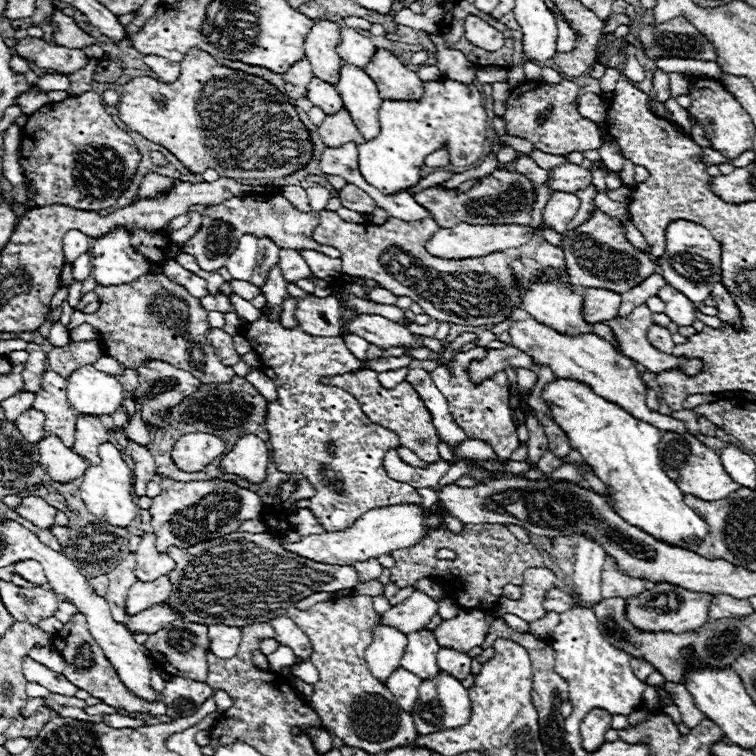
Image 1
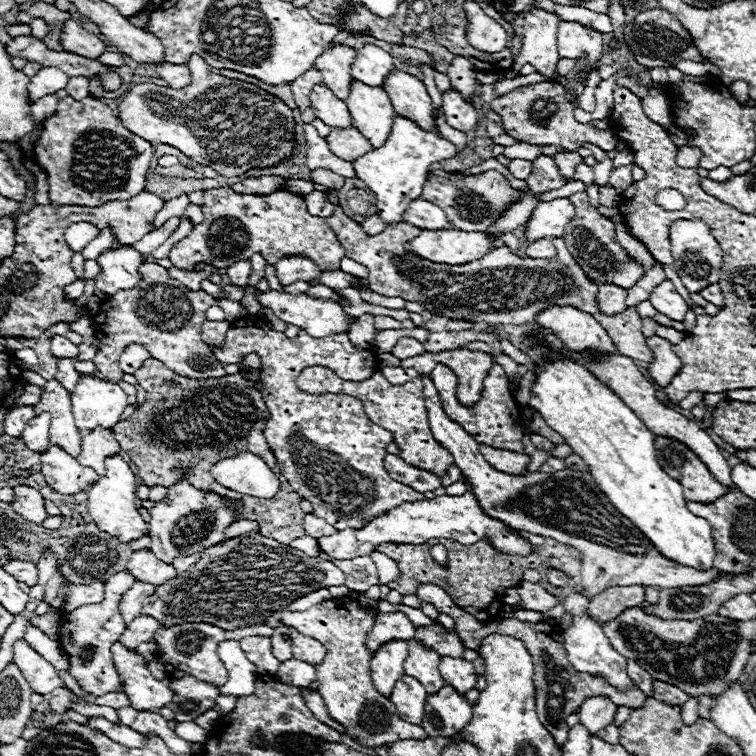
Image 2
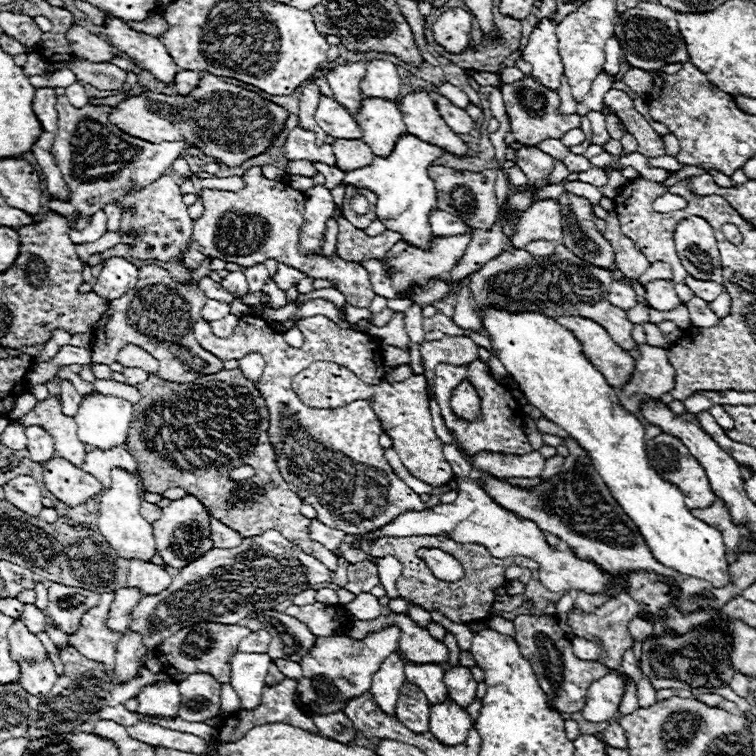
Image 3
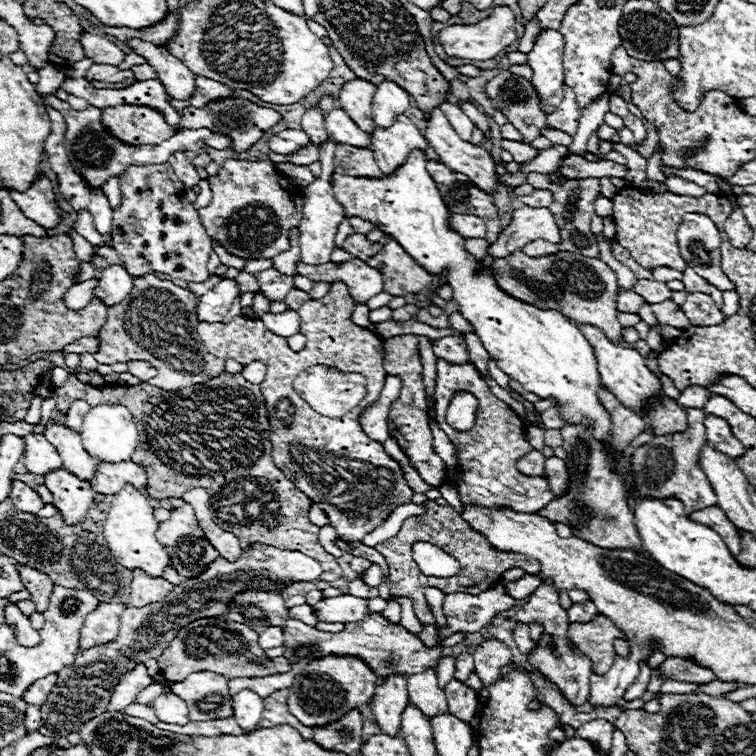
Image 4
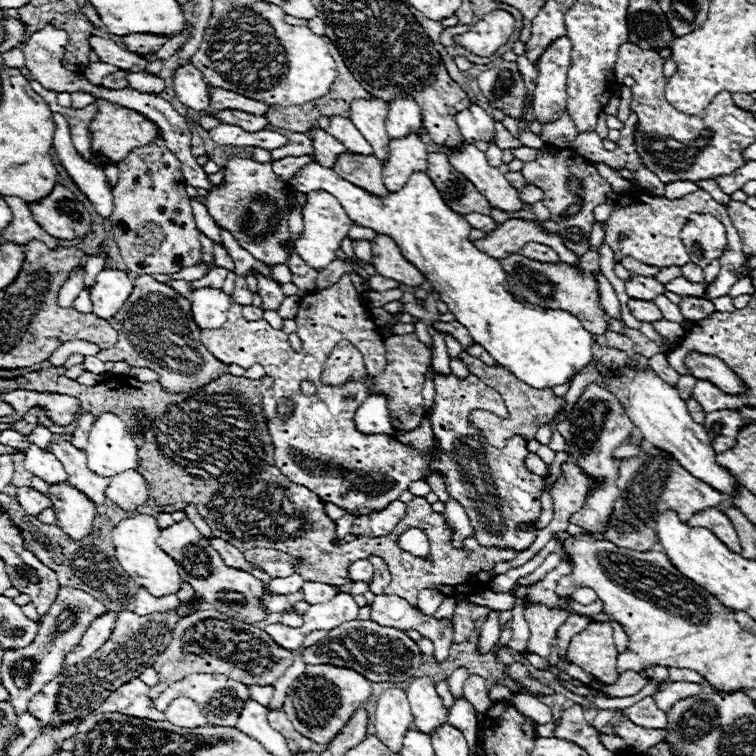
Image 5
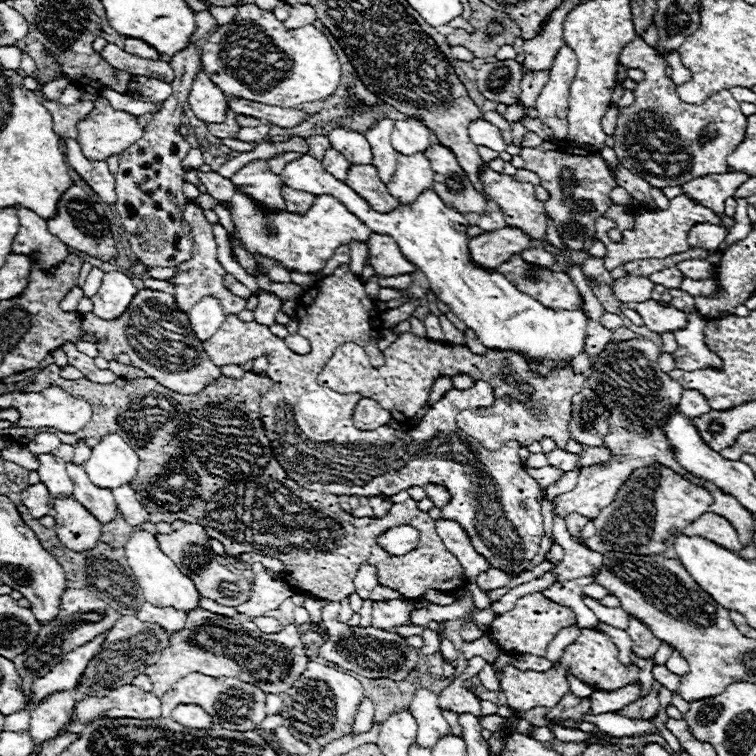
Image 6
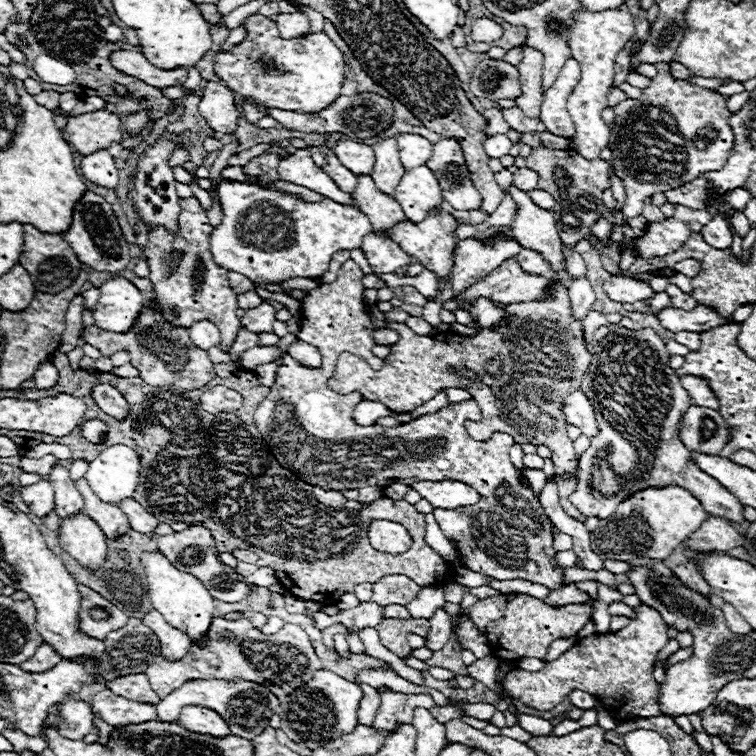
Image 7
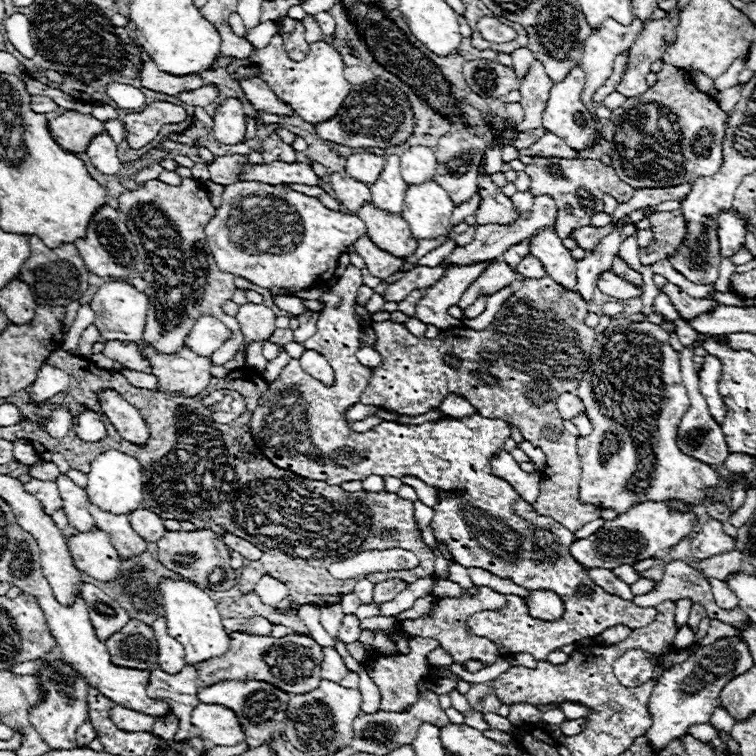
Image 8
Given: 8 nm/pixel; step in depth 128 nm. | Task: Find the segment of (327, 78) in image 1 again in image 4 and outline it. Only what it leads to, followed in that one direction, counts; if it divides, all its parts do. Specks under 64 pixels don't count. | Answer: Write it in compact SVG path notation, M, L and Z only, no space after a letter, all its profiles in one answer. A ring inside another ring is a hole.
M352 80L344 84L340 92L340 108L348 112L348 116L354 120L354 124L364 130L368 136L374 132L376 124L372 120L372 96L376 92L374 84L368 84L366 80Z

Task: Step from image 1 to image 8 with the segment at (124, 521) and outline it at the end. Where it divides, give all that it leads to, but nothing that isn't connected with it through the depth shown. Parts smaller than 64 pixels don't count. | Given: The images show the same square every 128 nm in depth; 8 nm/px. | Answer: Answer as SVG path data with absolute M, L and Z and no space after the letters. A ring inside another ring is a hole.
M162 580L160 582L164 608L166 608L166 620L168 620L168 634L176 636L180 644L184 644L186 650L186 664L198 664L210 658L224 656L230 650L230 636L226 634L222 626L222 616L216 610L216 604L212 598L196 588L192 582L176 582L176 580Z

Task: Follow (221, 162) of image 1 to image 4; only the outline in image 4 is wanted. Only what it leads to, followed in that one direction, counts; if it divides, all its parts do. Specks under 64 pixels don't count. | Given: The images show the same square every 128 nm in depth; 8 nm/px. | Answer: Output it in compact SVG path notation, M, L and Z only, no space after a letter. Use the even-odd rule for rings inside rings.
M228 98L228 100L220 100L220 102L212 102L204 108L184 108L182 112L182 122L180 128L182 130L196 130L196 128L212 128L214 132L228 132L228 136L234 138L234 150L236 152L244 152L248 150L254 142L258 142L264 132L268 128L272 128L274 124L280 122L280 114L276 110L270 108L260 108L248 100L242 98ZM134 104L102 108L102 126L130 146L156 146L178 132L164 122L160 112Z

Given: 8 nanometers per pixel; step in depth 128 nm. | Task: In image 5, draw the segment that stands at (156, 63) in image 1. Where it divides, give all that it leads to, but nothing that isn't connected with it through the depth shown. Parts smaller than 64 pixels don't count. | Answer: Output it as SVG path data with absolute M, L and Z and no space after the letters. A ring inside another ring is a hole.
M210 86L210 110L242 110L248 114L264 116L268 112L268 104L240 96L236 92L228 92L222 88Z

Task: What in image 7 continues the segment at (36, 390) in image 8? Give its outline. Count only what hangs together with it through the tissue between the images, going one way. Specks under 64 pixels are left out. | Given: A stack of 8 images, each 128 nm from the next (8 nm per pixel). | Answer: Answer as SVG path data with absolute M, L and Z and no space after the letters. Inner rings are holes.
M44 362L34 376L34 384L38 390L48 390L58 382L58 370L54 368L52 362Z

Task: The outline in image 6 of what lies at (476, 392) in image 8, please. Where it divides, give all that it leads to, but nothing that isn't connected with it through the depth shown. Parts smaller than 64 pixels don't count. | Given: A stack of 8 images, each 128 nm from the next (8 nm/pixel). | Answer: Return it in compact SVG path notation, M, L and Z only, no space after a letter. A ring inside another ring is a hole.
M412 332L400 334L396 342L386 348L384 358L386 362L382 368L373 368L362 347L352 342L341 344L318 376L318 384L342 394L358 392L362 398L376 400L392 414L393 420L403 422L412 418L426 404L430 388L440 376L452 378L456 374L466 374L472 380L486 380L494 392L492 406L458 414L457 425L468 436L476 438L488 450L496 450L508 440L532 444L540 442L542 438L552 438L558 448L566 450L566 442L570 440L568 424L572 396L586 386L586 376L574 374L572 362L560 362L548 376L536 376L528 358L514 350L488 348L486 354L474 354L466 346L418 338Z

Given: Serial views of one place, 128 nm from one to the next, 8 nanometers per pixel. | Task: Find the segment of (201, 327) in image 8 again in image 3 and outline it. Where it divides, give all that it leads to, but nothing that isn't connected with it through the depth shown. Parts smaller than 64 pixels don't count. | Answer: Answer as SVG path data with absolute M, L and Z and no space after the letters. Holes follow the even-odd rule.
M230 272L222 282L220 282L230 294L246 294L248 292L248 282L244 272ZM207 299L201 311L202 317L209 322L223 319L227 314L230 314L230 304L213 299Z

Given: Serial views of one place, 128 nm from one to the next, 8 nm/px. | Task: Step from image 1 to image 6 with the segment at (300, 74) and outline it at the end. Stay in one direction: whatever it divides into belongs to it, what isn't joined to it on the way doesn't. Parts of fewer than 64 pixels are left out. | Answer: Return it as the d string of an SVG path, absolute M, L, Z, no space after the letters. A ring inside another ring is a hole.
M328 148L328 150L326 150L326 156L322 158L322 164L324 164L324 168L326 168L332 176L336 176L336 180L340 180L340 182L346 180L346 174L348 174L350 164L344 160L344 156L342 156L340 152L336 152L334 148Z

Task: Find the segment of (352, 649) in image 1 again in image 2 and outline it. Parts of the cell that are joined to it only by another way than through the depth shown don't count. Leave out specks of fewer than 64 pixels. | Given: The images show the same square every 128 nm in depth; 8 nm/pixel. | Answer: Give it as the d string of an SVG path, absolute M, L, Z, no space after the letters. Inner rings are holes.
M346 596L320 602L308 610L292 612L285 609L281 621L295 628L304 636L320 640L328 648L328 656L322 664L316 666L316 684L318 692L326 702L326 708L334 720L344 724L346 734L352 736L358 744L376 748L388 746L398 740L424 740L428 734L422 726L408 724L400 720L396 706L376 692L370 678L370 652L366 650L366 634L372 630L376 614L360 608L356 600Z

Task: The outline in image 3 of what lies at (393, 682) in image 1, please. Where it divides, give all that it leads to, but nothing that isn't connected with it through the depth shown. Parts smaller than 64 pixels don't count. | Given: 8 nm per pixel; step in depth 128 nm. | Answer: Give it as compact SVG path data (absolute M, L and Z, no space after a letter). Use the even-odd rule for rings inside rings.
M408 682L404 684L398 706L396 706L396 718L414 734L424 734L430 730L428 728L428 722L430 722L428 700L424 692L420 692L420 688L416 688L414 684L408 684Z

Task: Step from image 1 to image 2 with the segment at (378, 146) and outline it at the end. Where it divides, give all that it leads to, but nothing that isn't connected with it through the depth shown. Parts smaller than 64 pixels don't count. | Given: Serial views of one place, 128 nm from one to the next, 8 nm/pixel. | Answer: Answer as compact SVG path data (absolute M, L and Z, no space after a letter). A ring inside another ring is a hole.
M450 90L446 94L442 94L442 112L446 114L446 120L452 128L462 130L462 132L470 132L476 122L478 122L478 114L474 104L466 104L464 98L460 96L460 92ZM402 116L394 118L392 134L382 148L374 148L372 152L364 154L360 160L354 162L356 178L364 180L368 188L376 196L378 216L384 224L396 226L404 220L404 212L412 200L420 198L420 188L426 182L428 166L438 160L446 160L457 154L455 146L444 138L438 138L432 132L420 130L414 122L404 120Z

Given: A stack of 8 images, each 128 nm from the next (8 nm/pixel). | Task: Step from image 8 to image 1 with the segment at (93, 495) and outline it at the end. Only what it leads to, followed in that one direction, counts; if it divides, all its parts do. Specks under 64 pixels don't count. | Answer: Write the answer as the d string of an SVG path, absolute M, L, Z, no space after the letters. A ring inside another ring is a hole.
M82 366L68 378L68 404L78 414L114 414L124 400L122 384L96 368Z

